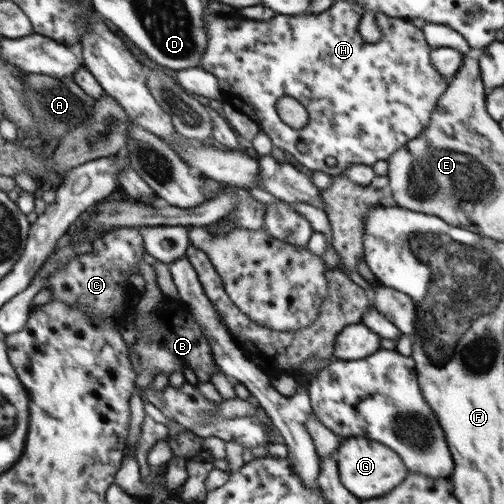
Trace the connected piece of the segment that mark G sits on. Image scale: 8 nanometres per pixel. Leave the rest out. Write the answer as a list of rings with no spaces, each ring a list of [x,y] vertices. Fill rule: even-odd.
[[[346,437],[340,441],[336,458],[338,462],[339,479],[354,496],[361,500],[370,500],[376,496],[388,494],[392,488],[396,488],[408,474],[404,462],[400,456],[390,450],[388,446],[382,446],[378,441],[372,441],[364,437]]]

